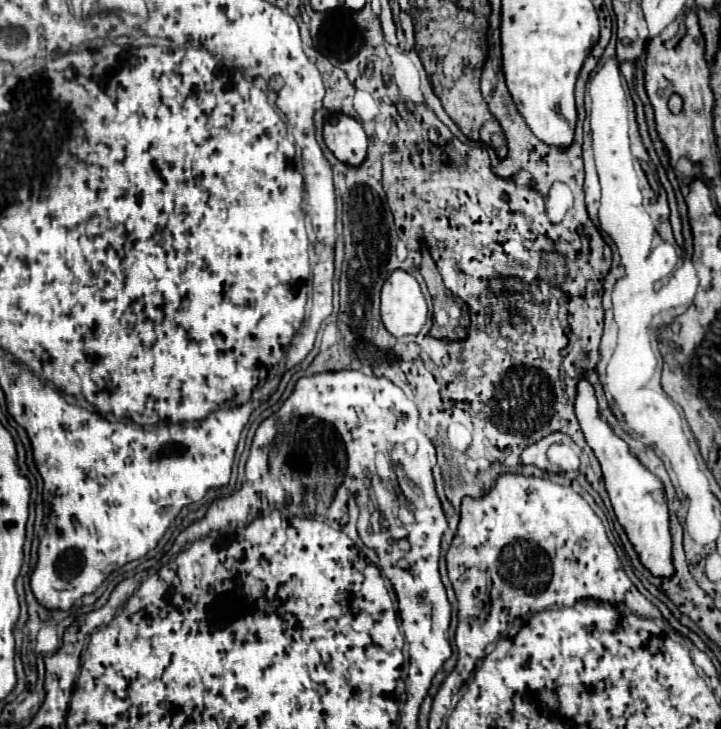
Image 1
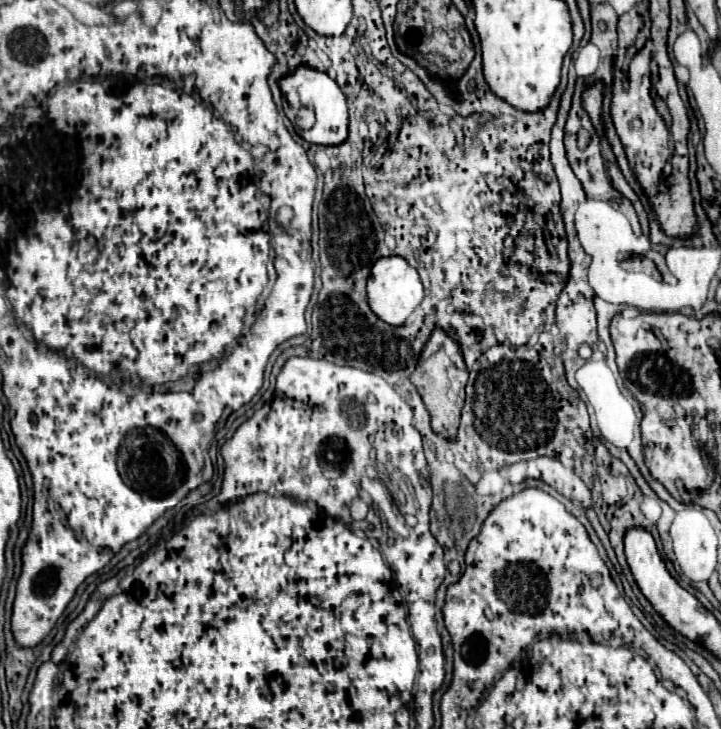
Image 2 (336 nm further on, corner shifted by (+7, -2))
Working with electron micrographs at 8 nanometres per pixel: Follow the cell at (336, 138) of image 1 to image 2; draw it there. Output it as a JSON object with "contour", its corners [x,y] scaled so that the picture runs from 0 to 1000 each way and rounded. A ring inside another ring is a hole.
{"contour":[[[415,91],[406,102],[395,104],[390,112],[390,129],[393,129],[393,151],[404,167],[409,167],[415,148],[429,148],[437,154],[437,173],[429,178],[412,178],[412,184],[426,192],[429,198],[442,198],[442,200],[470,200],[479,195],[484,187],[484,159],[481,159],[481,145],[479,145],[479,132],[467,112],[456,107],[451,99]]]}

